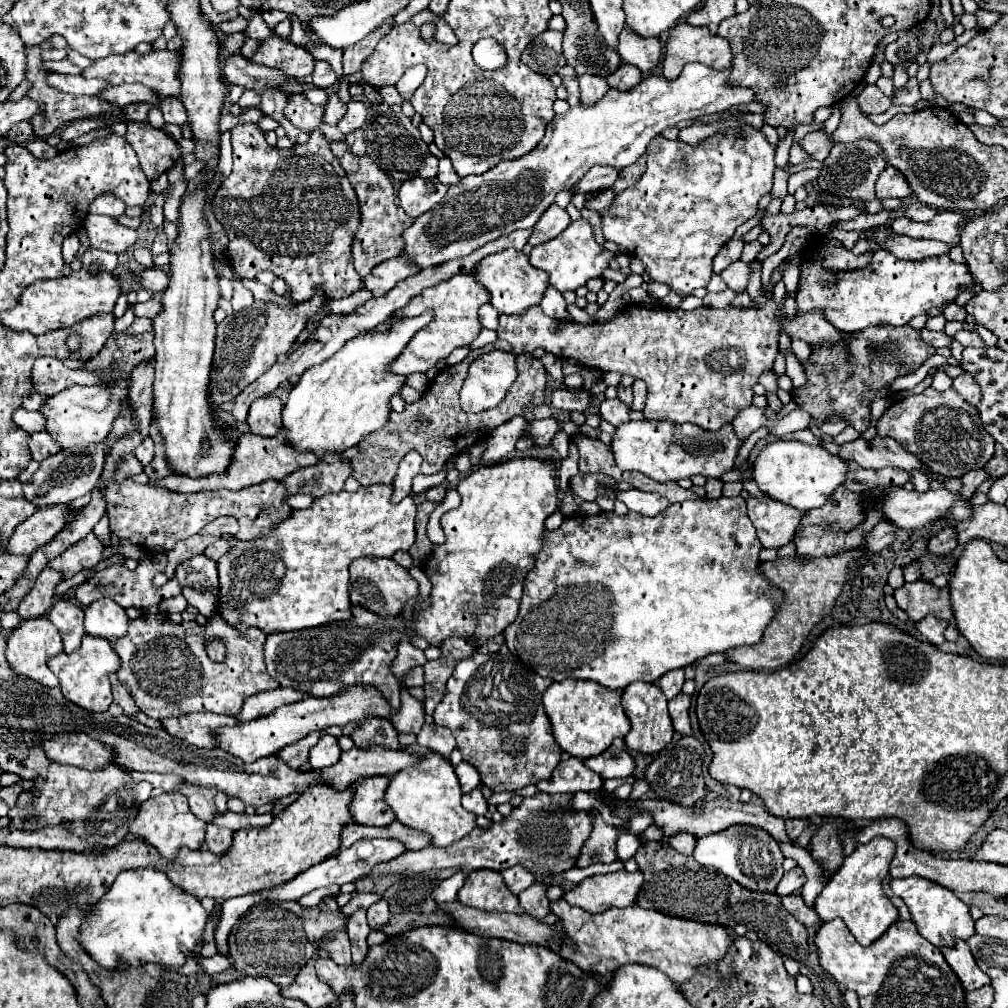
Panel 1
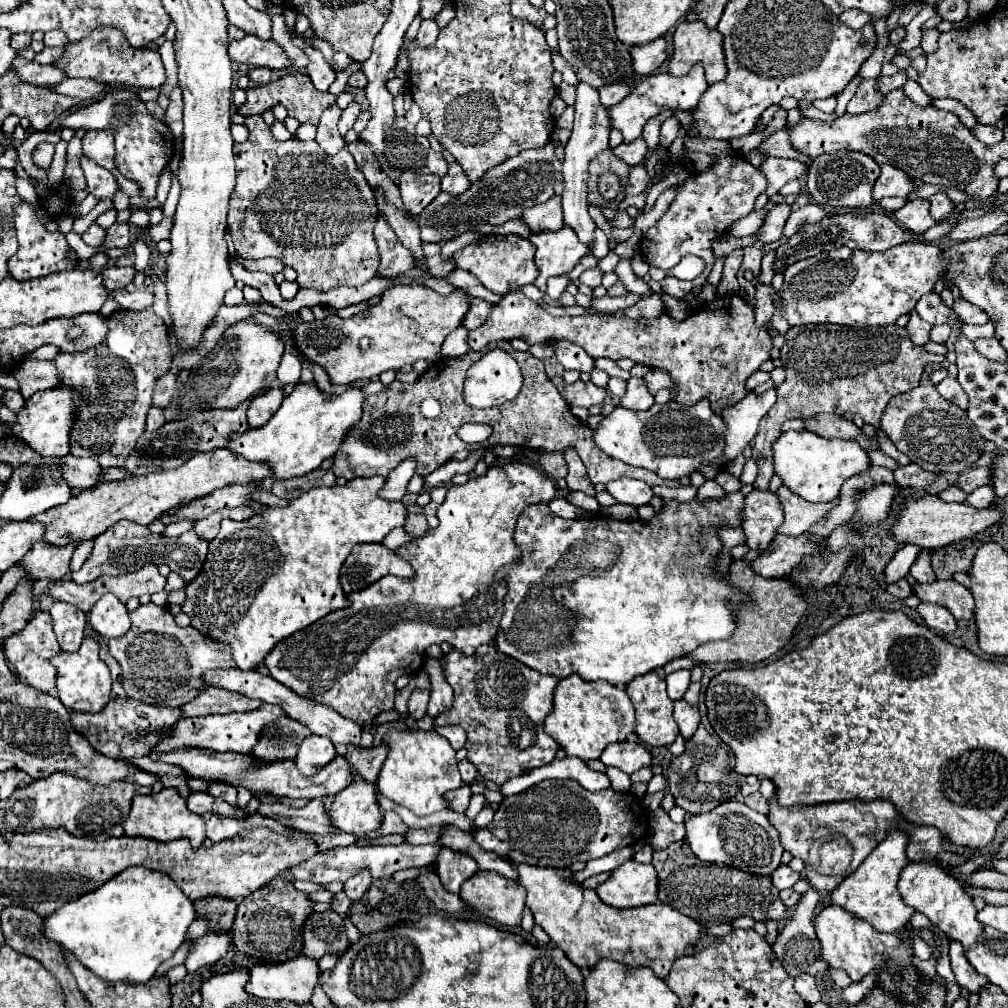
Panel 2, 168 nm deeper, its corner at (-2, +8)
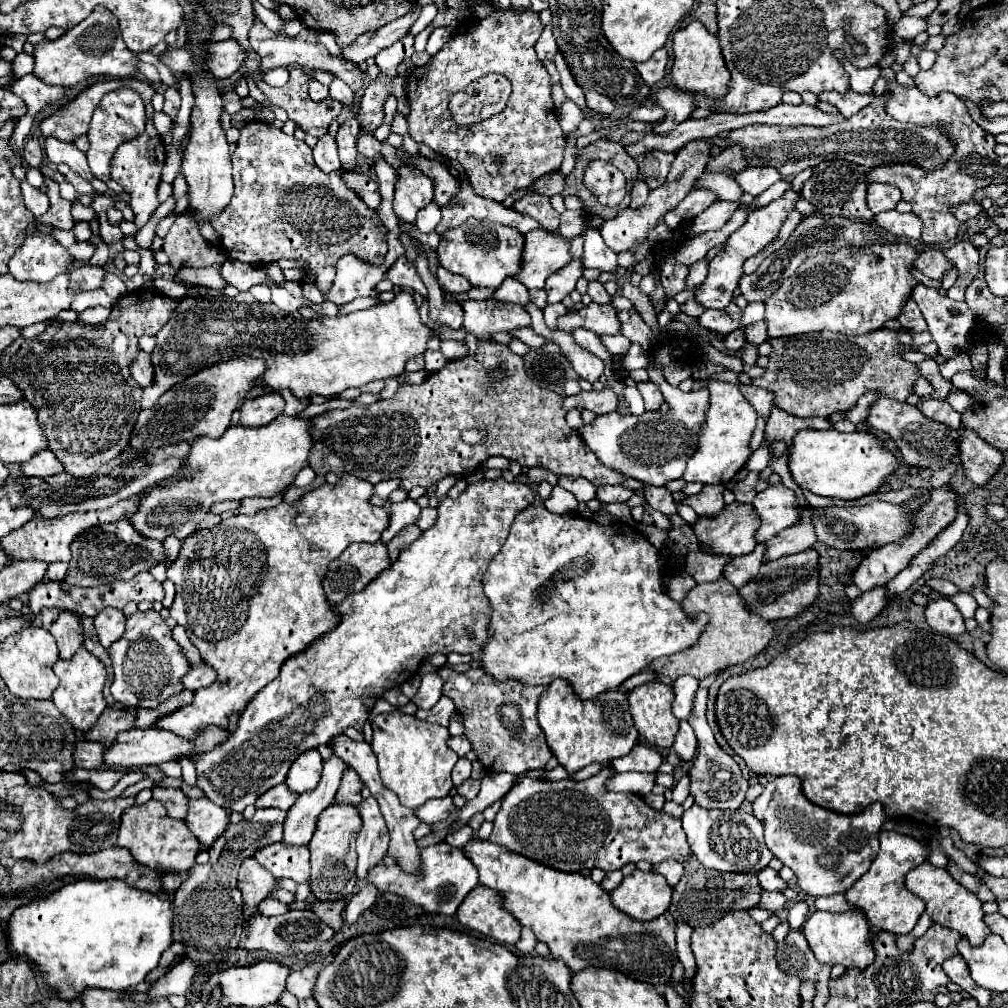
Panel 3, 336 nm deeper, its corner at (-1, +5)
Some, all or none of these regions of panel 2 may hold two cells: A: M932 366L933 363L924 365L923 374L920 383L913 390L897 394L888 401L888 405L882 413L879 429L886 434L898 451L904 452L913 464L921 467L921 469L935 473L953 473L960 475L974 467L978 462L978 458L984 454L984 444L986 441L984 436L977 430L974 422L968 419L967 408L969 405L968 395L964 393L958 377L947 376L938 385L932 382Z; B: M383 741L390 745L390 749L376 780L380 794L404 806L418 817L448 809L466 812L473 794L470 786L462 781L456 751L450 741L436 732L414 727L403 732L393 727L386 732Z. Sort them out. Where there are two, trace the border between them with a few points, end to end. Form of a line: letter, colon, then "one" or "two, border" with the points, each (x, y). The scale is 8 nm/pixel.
A: two, border (936, 385), (937, 391), (942, 396), (966, 410)
B: two, border (464, 784), (451, 789), (445, 795), (450, 808)

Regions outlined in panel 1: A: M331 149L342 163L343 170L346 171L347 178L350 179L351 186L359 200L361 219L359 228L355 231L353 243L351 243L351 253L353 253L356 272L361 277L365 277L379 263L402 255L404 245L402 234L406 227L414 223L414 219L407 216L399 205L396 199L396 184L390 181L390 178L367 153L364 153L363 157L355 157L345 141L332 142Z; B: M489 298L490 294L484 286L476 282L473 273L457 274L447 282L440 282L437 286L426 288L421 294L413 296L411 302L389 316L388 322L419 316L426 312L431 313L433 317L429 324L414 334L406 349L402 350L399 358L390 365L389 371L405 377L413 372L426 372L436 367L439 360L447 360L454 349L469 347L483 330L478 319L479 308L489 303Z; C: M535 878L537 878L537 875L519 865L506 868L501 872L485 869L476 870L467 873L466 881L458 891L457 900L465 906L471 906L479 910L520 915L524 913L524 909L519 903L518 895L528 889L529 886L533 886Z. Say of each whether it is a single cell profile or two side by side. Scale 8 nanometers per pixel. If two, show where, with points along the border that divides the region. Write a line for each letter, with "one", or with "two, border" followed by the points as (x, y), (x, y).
A: one
B: one
C: two, border (500, 872), (499, 874), (503, 879), (504, 885), (517, 895)

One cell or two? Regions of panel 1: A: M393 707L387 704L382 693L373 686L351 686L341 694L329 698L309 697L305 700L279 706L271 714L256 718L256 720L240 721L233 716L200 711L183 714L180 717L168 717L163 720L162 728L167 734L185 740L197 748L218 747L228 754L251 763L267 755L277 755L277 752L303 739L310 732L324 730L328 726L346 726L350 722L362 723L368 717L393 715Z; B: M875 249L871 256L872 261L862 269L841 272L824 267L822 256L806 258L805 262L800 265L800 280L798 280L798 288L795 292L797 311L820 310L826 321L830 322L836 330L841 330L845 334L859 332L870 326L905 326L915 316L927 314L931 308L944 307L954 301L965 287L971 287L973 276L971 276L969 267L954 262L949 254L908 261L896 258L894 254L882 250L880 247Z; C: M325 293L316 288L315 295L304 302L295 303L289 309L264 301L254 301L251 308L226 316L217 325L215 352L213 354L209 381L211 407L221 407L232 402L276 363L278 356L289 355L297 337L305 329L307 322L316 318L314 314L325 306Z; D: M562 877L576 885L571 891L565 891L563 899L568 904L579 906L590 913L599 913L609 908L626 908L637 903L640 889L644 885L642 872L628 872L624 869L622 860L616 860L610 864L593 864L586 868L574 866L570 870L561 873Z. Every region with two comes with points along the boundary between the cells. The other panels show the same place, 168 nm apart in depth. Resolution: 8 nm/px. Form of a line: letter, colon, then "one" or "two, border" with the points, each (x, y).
A: two, border (241, 722), (235, 725), (227, 724), (215, 728), (212, 732), (217, 746)
B: one
C: one
D: two, border (623, 869), (620, 868), (609, 873), (594, 874), (581, 880), (576, 885)

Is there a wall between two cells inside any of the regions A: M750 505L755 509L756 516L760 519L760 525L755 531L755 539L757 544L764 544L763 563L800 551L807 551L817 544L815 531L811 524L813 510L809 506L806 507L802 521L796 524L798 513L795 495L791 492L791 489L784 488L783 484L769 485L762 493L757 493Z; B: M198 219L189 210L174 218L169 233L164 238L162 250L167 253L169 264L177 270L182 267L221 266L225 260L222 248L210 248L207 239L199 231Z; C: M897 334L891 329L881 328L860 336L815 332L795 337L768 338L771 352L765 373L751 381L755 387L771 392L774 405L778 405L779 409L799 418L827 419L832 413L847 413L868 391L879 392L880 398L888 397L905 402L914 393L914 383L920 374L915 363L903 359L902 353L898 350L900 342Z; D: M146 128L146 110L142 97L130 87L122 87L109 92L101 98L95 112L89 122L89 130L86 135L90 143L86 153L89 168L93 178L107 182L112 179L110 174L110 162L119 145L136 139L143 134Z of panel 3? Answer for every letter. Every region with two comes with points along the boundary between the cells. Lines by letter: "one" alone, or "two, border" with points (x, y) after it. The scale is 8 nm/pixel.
A: two, border (795, 524), (783, 528), (764, 543)
B: one
C: one
D: one

